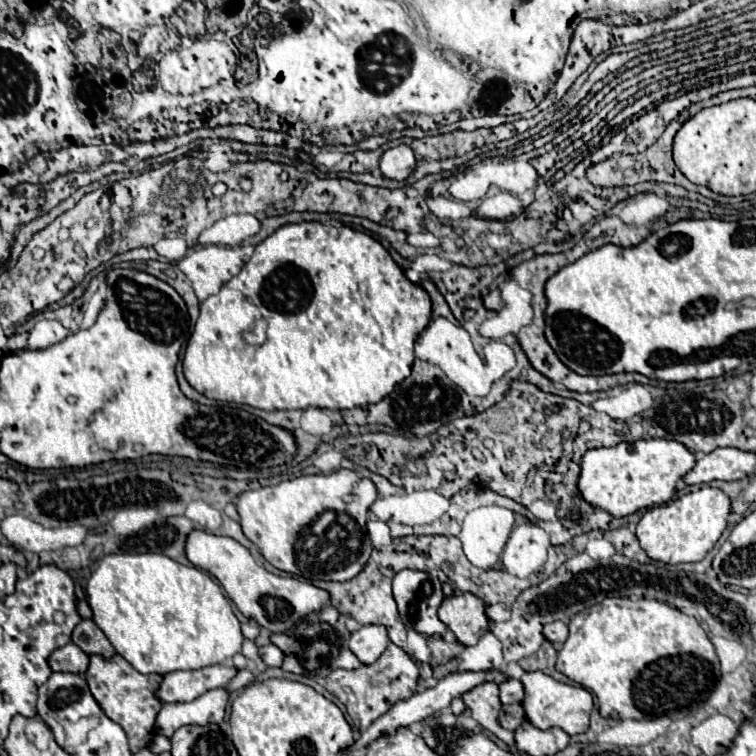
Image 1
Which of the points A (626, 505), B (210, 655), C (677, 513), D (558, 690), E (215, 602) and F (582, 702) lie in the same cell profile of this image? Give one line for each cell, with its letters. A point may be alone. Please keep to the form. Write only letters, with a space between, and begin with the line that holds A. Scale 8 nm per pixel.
A
B E
C
D F

